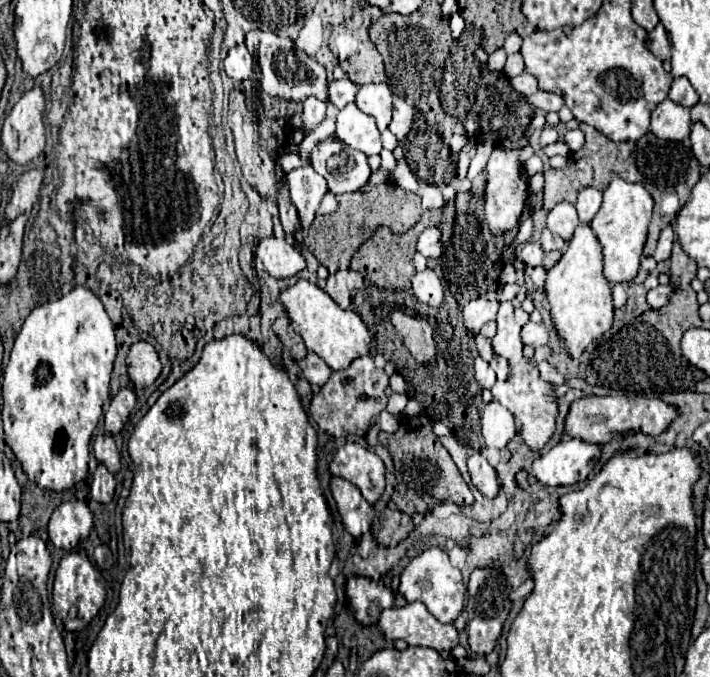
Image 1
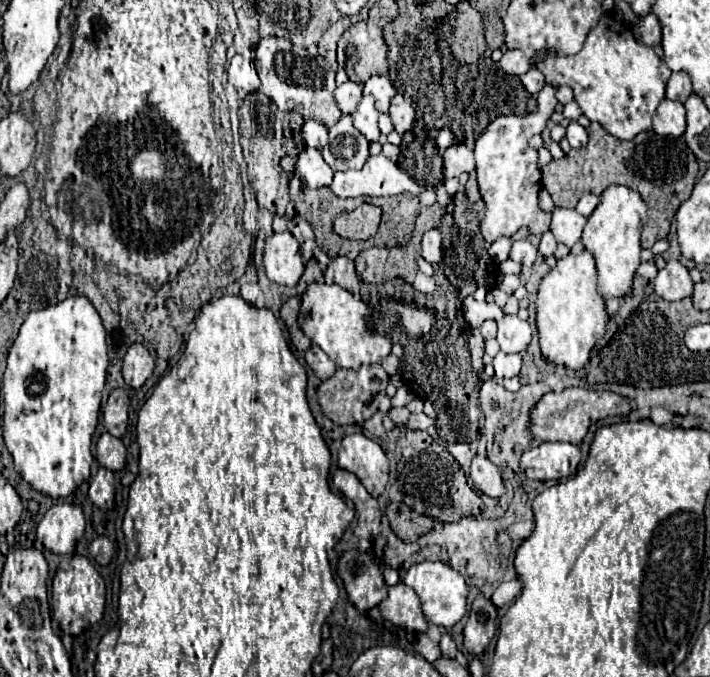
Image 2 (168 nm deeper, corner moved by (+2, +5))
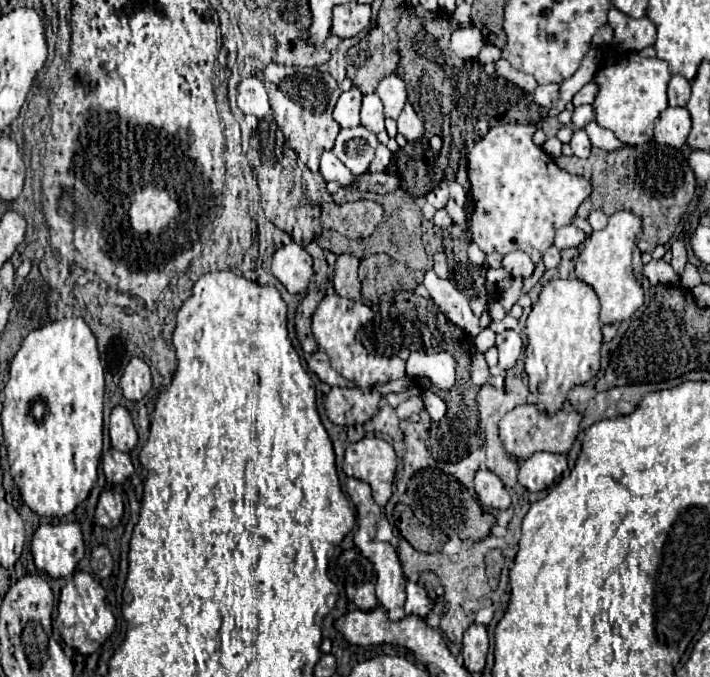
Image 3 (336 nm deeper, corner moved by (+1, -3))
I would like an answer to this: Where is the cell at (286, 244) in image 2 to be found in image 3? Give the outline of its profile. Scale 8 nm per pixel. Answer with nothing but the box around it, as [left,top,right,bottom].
[271,242,313,294]

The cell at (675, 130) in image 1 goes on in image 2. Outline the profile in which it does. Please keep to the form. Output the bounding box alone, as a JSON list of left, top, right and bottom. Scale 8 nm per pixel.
[654,98,686,136]

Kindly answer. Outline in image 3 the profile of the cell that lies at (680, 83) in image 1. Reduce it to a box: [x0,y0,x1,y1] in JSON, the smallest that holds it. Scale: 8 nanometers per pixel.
[669,76,691,106]

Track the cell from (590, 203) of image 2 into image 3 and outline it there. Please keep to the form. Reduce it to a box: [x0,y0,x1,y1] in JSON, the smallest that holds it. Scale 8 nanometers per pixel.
[587,210,607,230]

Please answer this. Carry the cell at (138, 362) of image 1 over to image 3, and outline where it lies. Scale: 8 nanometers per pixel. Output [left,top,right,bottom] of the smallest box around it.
[121,358,151,400]

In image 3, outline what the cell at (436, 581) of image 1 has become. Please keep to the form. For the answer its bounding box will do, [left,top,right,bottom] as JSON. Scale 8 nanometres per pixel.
[405,582,439,618]

